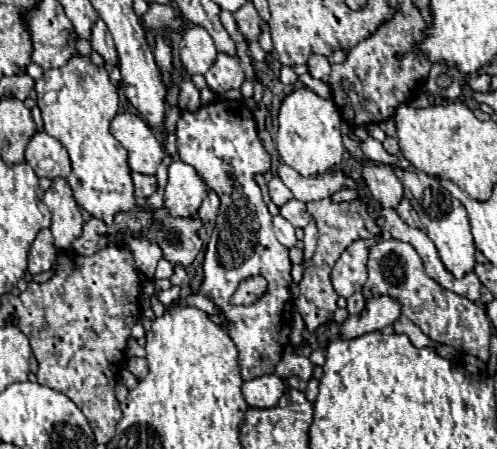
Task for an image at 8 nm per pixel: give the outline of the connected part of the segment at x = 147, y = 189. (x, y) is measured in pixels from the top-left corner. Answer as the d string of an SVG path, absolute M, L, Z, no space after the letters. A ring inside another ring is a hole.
M132 172L132 180L134 180L134 188L136 188L138 198L148 198L158 188L156 176L144 176L144 174L138 174L138 172Z

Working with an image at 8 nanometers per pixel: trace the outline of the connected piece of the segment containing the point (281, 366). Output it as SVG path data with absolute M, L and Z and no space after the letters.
M284 352L274 374L282 380L286 380L288 376L298 376L302 380L310 380L312 370L314 370L314 364L306 356L296 354L296 352Z

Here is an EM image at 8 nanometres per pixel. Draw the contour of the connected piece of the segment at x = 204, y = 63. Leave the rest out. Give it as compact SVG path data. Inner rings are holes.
M190 26L182 34L178 50L180 50L180 62L190 76L204 74L214 64L218 54L210 34L200 26Z

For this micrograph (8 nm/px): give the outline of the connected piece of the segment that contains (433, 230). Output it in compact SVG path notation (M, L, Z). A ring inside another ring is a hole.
M400 170L400 180L404 184L406 198L410 200L412 208L416 210L416 214L420 216L420 220L426 228L426 234L436 244L446 270L454 278L462 278L464 274L472 272L474 264L476 264L476 246L474 246L474 240L470 234L468 214L466 214L466 208L462 206L462 202L456 200L448 190L444 190L438 180L426 176L424 172Z

